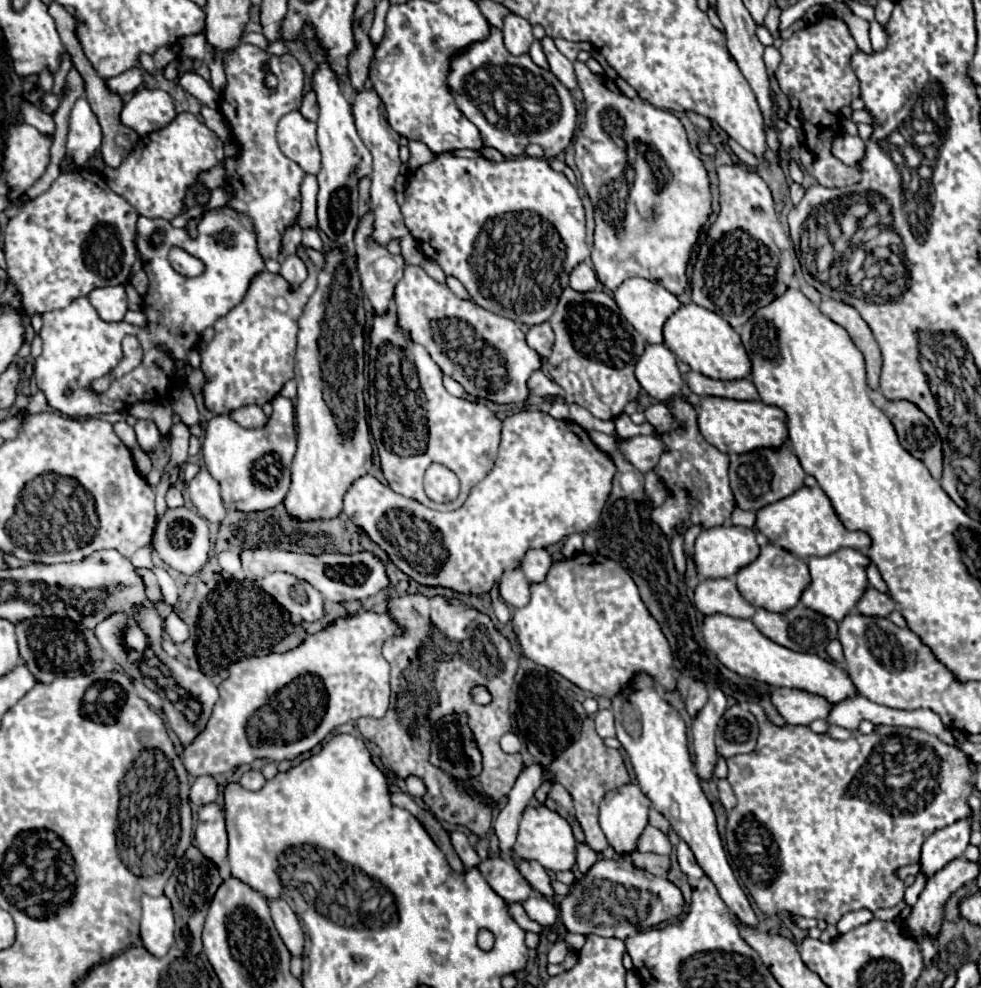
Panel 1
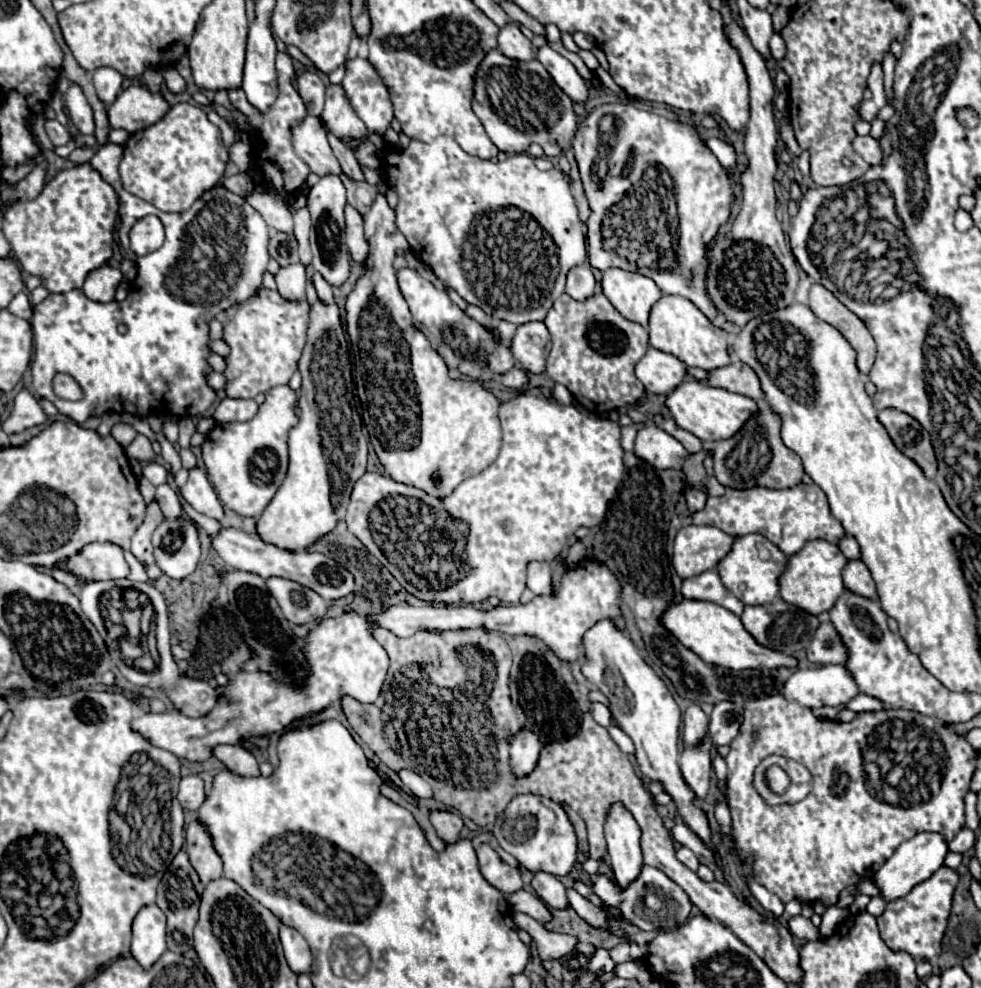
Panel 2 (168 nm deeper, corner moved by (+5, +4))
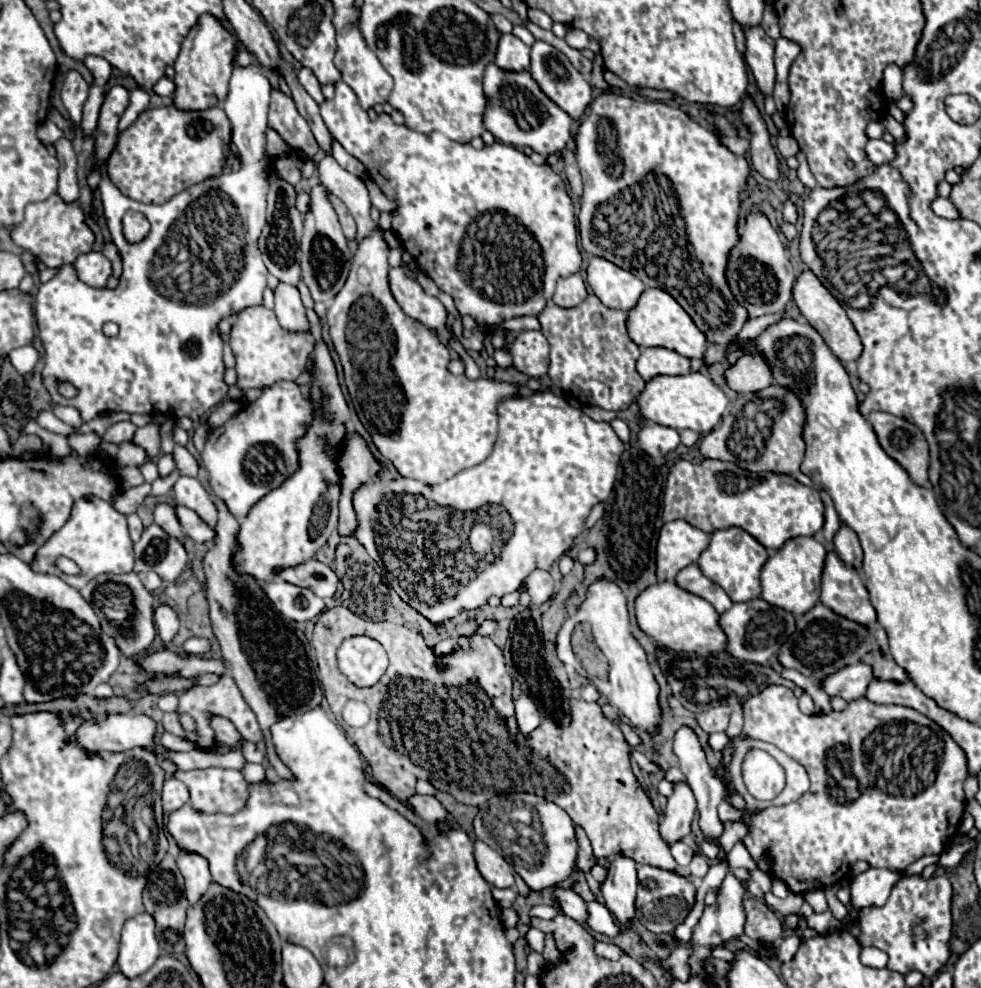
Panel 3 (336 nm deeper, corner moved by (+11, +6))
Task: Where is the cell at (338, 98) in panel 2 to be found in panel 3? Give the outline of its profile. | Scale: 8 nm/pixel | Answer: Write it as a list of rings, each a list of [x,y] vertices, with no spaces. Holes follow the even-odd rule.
[[[342,80],[336,82],[334,98],[320,104],[320,114],[334,140],[364,162],[378,188],[396,202],[390,214],[392,232],[416,260],[418,268],[454,298],[462,316],[468,314],[478,324],[500,324],[514,316],[536,316],[554,296],[558,278],[580,270],[582,256],[578,252],[572,198],[562,178],[548,164],[536,166],[522,150],[502,142],[474,150],[470,144],[448,140],[442,132],[420,134],[406,126],[396,126],[386,114],[370,122],[356,94]]]

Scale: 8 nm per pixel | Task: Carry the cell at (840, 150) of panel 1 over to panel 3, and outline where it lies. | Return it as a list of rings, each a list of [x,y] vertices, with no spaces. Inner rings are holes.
[[[868,140],[868,144],[866,144],[866,156],[870,158],[870,162],[874,166],[892,162],[894,156],[896,156],[894,154],[894,144],[888,144],[884,140]]]

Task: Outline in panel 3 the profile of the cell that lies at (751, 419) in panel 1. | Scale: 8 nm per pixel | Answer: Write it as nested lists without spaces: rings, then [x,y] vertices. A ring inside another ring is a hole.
[[[690,372],[684,376],[656,376],[652,378],[642,394],[638,396],[640,412],[644,418],[674,428],[674,430],[694,430],[708,434],[722,418],[724,410],[728,408],[730,400],[728,396],[704,374]]]

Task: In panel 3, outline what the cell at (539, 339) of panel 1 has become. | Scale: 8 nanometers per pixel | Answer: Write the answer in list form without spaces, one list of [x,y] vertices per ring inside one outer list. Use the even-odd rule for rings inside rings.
[[[540,330],[518,332],[510,346],[510,356],[512,366],[530,378],[538,378],[548,372],[548,340]]]

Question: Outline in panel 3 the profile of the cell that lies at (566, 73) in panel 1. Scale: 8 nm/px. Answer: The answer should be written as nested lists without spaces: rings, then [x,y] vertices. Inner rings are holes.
[[[540,40],[534,42],[530,58],[532,58],[530,74],[532,74],[532,78],[538,82],[538,86],[540,86],[564,112],[568,112],[574,120],[578,120],[578,118],[584,114],[586,106],[592,102],[592,86],[588,84],[588,80],[570,64],[570,60],[568,60],[562,52],[558,52],[556,48],[552,48],[552,46],[546,44],[546,42],[540,42]]]

